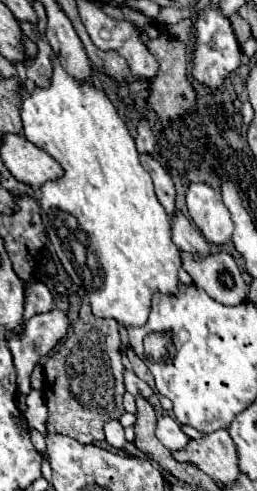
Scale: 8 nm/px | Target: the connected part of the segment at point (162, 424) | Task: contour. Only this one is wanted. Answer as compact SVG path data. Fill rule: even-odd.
M163 415L157 419L155 435L167 449L183 449L187 445L187 439L189 439L179 429L179 423L175 419L171 419L169 415Z

